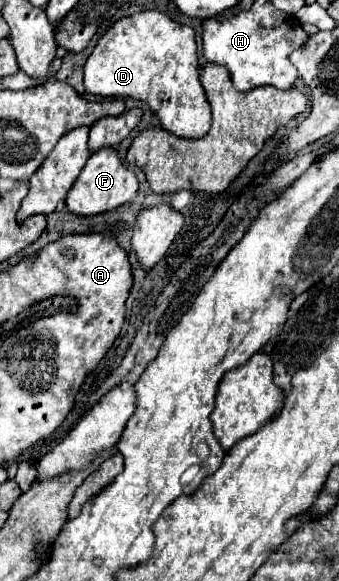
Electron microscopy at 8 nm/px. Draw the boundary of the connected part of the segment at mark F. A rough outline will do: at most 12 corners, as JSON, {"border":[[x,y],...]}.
{"border":[[115,148],[97,150],[67,192],[79,216],[113,210],[137,194]]}

